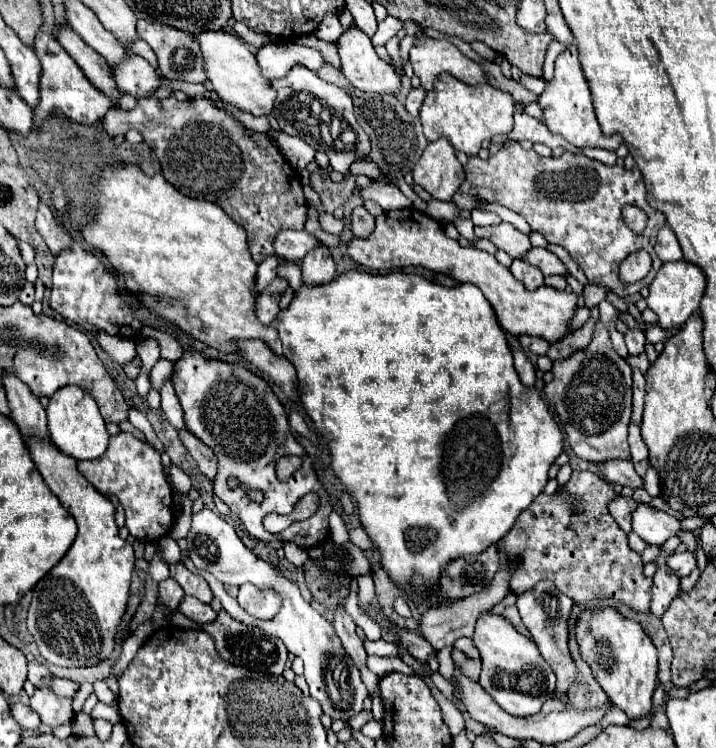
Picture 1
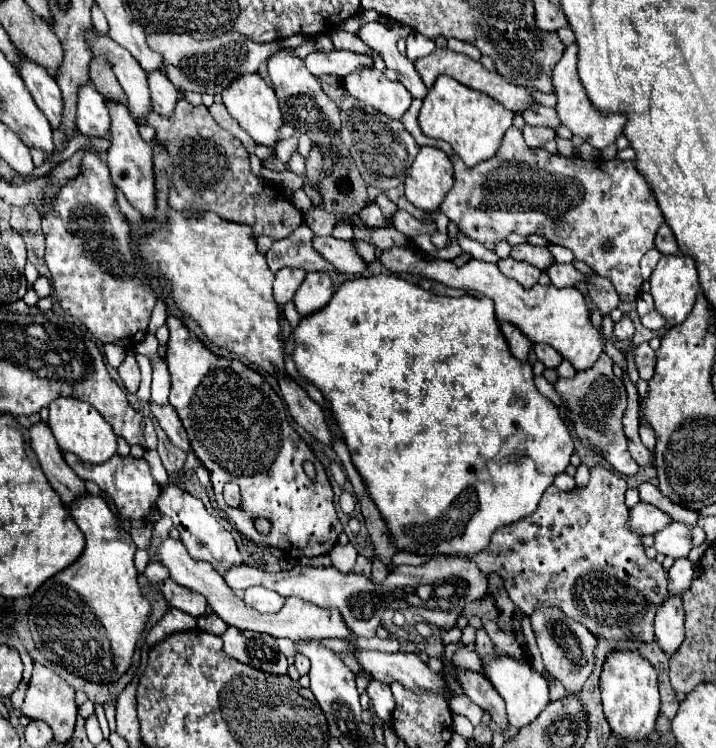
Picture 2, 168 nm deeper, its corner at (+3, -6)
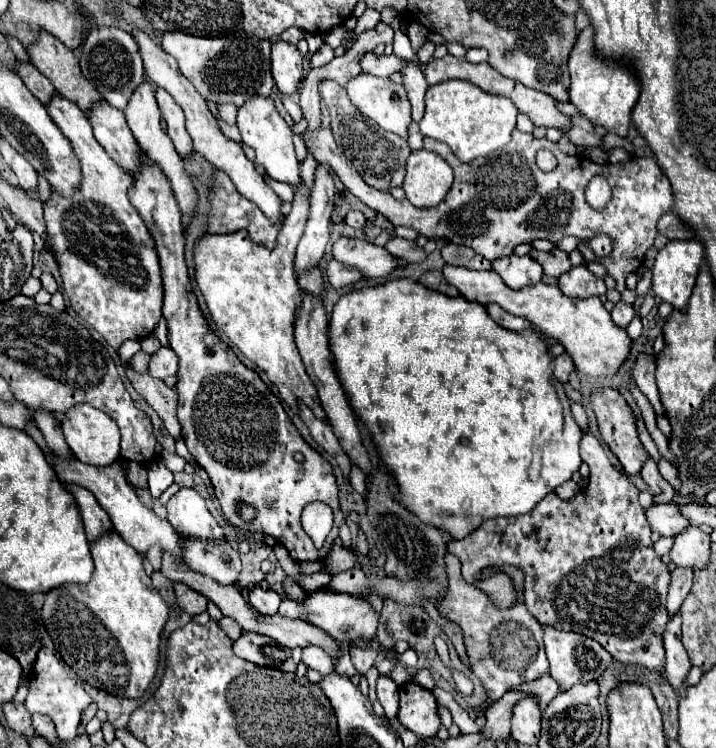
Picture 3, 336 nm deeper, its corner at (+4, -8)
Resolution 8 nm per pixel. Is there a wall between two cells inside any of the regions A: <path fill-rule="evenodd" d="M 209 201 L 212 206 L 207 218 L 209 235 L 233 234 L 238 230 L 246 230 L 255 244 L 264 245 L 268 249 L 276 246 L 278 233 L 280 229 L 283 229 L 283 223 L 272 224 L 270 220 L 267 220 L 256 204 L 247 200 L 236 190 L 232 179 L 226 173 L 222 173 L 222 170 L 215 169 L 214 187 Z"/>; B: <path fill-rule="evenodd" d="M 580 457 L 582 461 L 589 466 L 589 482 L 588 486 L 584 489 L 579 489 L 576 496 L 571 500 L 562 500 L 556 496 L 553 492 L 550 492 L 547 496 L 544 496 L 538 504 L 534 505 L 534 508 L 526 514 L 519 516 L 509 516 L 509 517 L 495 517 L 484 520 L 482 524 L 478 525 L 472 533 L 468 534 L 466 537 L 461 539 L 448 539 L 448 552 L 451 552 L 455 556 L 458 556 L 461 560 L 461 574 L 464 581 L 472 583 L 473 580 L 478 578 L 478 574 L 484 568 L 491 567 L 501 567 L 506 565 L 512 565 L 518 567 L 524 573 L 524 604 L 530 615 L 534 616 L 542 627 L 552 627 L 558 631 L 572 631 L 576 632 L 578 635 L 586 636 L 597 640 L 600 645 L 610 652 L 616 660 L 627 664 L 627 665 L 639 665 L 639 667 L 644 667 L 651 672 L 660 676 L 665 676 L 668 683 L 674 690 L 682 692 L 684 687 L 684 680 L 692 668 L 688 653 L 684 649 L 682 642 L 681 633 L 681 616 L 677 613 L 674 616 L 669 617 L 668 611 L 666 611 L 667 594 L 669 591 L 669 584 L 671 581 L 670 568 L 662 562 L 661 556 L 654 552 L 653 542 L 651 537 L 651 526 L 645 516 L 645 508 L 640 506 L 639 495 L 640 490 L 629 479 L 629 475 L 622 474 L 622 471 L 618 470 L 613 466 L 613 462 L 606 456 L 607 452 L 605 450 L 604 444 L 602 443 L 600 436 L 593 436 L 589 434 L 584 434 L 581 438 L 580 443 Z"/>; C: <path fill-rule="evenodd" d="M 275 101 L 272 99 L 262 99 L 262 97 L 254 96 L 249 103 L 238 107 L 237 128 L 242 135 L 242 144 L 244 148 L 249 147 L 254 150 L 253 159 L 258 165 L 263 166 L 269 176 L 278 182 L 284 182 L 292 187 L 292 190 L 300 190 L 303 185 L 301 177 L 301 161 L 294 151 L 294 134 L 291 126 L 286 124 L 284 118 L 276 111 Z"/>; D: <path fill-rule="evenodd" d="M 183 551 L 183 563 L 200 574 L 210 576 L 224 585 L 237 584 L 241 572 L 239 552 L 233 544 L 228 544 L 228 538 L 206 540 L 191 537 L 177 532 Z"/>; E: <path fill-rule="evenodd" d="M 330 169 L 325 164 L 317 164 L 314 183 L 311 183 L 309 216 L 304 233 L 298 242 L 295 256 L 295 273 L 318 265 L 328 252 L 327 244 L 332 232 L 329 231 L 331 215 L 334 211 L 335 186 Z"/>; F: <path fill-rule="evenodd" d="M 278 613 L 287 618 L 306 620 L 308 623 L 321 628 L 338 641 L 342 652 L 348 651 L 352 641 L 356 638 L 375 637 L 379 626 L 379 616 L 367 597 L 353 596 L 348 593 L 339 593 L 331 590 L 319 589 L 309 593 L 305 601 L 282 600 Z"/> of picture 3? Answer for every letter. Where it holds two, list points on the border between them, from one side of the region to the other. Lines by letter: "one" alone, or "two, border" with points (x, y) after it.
A: one
B: two, border (669, 617), (662, 634), (665, 675)
C: one
D: one
E: one
F: one

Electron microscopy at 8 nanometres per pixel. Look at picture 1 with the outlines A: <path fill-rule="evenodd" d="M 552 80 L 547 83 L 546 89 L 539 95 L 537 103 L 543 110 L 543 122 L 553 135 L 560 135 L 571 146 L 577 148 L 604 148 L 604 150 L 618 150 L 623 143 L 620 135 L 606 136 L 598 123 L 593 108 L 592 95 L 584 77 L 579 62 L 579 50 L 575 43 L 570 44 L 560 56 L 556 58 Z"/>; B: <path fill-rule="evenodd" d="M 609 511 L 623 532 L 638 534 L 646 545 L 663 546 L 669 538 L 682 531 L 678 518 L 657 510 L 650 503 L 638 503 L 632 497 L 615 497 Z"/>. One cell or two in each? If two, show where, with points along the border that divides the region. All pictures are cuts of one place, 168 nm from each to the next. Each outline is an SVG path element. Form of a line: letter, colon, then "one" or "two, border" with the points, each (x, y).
A: one
B: two, border (639, 503), (630, 513), (631, 528), (633, 530)

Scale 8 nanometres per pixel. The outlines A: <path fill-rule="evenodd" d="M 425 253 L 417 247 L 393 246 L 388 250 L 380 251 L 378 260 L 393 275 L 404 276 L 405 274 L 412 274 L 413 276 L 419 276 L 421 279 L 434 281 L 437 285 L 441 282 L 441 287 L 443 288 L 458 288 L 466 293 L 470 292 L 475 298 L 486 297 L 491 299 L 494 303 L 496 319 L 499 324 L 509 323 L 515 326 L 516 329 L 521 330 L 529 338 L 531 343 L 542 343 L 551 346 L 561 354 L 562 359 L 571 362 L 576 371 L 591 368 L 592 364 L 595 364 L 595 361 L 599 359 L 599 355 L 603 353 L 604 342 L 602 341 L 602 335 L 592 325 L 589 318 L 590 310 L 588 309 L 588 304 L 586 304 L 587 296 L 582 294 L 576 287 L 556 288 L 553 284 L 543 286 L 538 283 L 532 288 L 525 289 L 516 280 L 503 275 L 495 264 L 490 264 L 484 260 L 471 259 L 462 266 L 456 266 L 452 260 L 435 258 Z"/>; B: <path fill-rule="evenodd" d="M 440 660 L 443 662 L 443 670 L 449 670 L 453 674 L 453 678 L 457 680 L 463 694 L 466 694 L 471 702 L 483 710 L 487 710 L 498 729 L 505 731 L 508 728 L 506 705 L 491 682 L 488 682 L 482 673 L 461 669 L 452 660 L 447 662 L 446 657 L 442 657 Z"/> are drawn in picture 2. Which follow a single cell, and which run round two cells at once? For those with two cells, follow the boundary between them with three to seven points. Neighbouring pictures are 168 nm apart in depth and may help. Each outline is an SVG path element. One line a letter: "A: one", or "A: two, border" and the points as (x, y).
A: one
B: one

